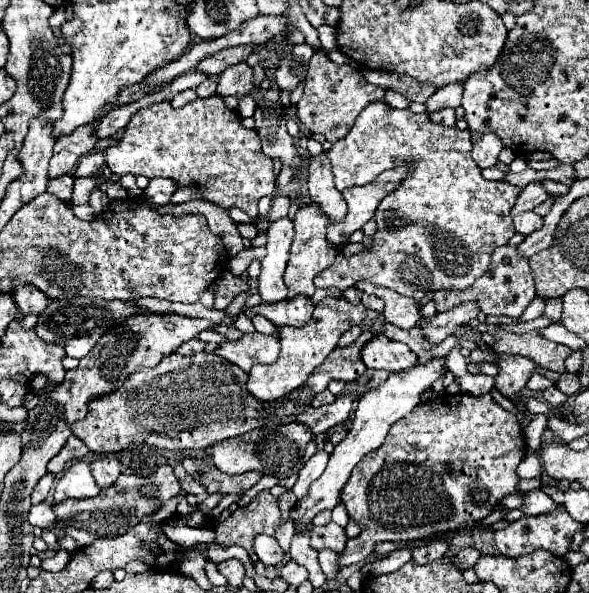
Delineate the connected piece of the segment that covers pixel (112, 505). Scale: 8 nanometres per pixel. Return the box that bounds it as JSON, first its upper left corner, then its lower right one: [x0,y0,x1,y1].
[52,485,156,547]

